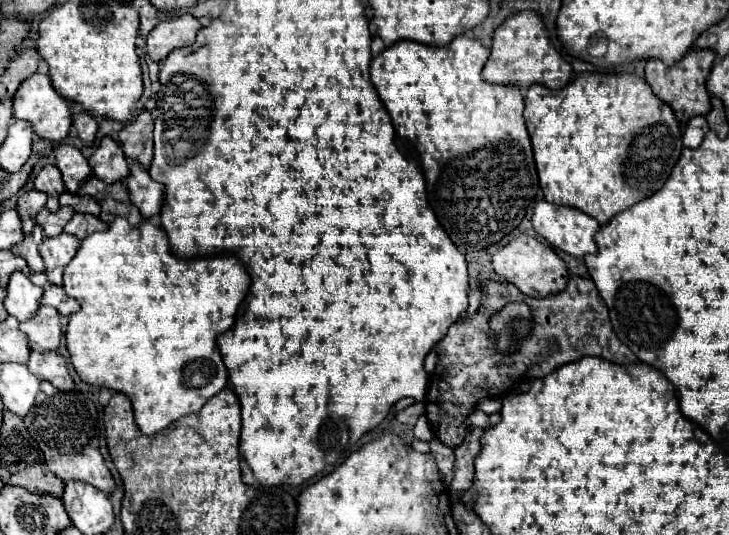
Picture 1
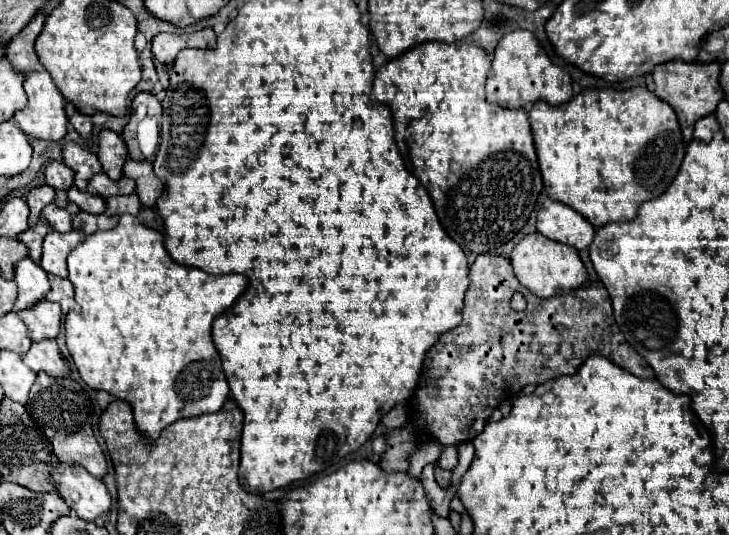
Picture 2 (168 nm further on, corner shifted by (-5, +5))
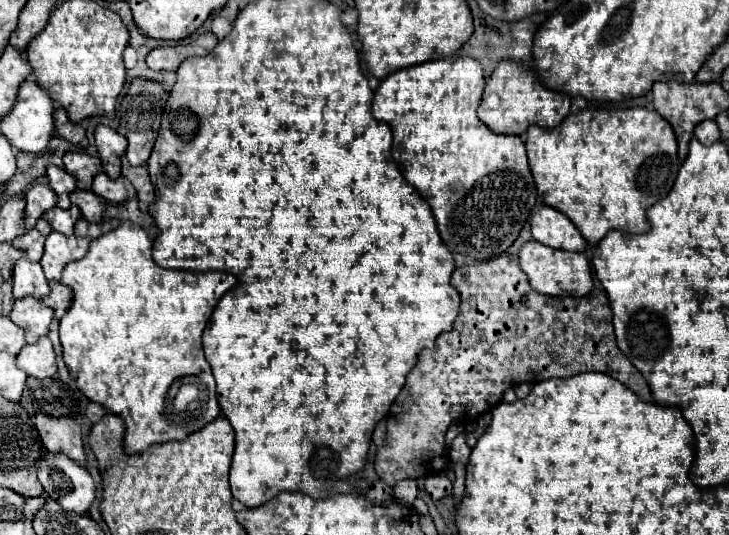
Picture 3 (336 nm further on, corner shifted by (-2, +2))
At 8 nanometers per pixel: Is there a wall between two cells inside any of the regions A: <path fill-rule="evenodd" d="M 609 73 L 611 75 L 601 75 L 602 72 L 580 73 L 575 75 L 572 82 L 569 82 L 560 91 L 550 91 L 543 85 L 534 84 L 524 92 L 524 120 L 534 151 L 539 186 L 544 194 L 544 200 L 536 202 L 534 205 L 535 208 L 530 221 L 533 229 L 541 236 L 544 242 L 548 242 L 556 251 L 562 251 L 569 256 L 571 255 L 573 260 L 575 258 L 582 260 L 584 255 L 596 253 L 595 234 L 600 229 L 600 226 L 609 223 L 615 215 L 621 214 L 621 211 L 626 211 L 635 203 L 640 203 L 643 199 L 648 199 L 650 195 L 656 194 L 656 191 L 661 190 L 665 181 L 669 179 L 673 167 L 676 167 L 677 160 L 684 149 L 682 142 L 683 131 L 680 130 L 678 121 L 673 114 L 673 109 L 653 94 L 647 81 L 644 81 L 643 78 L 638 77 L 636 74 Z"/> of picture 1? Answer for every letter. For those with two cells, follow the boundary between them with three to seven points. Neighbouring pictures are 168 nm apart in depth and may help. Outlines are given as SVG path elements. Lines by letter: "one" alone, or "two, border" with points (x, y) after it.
A: two, border (544, 200), (546, 199), (553, 204), (573, 206), (592, 216), (600, 225)

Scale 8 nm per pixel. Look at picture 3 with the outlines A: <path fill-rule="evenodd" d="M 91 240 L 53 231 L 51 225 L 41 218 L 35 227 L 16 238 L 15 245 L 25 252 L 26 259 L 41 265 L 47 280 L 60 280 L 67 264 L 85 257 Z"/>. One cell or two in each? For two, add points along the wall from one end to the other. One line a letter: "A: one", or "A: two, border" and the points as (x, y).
A: two, border (53, 231), (45, 239), (43, 251), (38, 262)

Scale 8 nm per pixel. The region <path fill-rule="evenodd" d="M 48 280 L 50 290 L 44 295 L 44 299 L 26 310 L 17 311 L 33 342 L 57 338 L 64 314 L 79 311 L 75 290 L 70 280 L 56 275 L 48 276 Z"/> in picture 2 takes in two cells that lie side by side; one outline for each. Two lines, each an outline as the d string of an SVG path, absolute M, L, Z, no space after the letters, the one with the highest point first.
M56 275L48 276L50 290L44 295L44 299L57 302L61 306L61 313L79 311L79 304L75 299L75 290L68 278L60 278Z
M43 299L34 306L19 310L17 313L26 325L28 335L33 342L55 339L59 336L64 314L61 313L61 306L57 302Z

